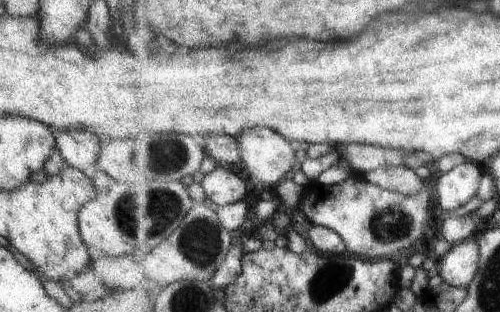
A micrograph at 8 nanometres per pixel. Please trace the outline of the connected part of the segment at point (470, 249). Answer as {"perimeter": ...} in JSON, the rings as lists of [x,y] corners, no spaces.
{"perimeter":[[[476,237],[453,244],[452,249],[438,262],[444,281],[469,290],[481,268],[481,246]]]}

